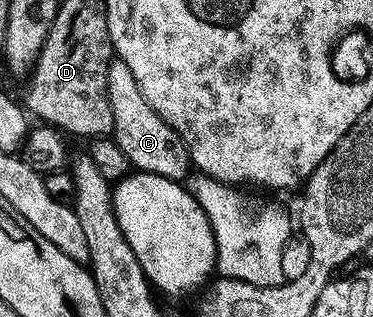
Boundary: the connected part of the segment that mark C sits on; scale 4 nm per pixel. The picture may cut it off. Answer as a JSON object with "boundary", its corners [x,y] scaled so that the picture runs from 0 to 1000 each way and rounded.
{"boundary":[[[319,186],[290,202],[284,224],[284,287],[295,312],[295,363],[300,366],[298,429],[311,457],[327,464],[346,524],[381,546],[434,552],[458,571],[491,574],[509,546],[504,470],[493,442],[391,325],[391,300],[381,300],[381,274],[359,249],[349,211]]]}

